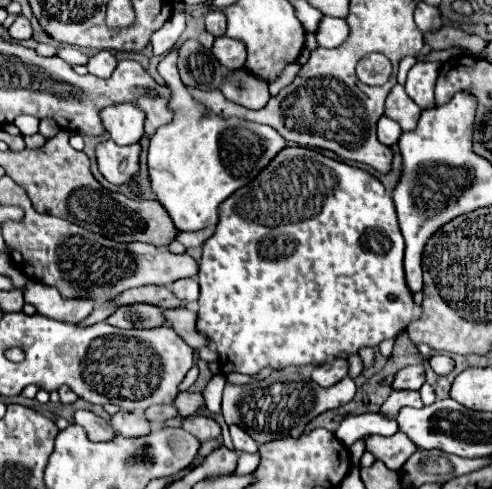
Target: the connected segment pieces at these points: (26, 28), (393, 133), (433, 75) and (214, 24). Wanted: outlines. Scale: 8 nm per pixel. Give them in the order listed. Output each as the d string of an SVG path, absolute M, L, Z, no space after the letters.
M18 16L14 20L14 24L8 28L8 34L14 40L28 40L32 36L32 26L30 26L30 22L24 16Z
M382 116L382 118L378 120L378 140L380 140L382 144L392 146L392 144L396 144L396 142L400 140L400 136L402 136L402 128L400 128L400 124L396 124L392 118Z
M416 62L412 66L412 70L408 72L408 80L404 84L406 94L424 110L424 108L432 108L434 104L434 82L438 78L436 66L440 68L440 64L432 64L432 62Z
M210 10L204 18L204 24L206 24L206 30L212 34L212 36L224 36L224 28L226 28L226 16L222 12L216 12L216 10Z

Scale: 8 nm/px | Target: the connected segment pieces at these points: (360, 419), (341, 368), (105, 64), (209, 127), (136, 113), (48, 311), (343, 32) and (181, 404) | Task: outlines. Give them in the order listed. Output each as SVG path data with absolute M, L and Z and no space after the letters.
M362 414L362 416L346 416L334 434L342 444L346 444L350 448L362 436L370 436L370 434L392 436L392 434L396 434L396 430L400 430L400 428L394 418L388 420L380 414Z
M344 358L330 360L330 362L314 368L314 372L312 372L312 380L324 388L334 386L344 376L348 376L348 360L344 360Z
M100 50L96 56L90 58L90 62L88 62L86 68L88 68L88 72L94 74L94 76L108 78L108 76L114 72L116 64L118 64L118 60L116 60L116 56L114 56L110 50Z
M174 50L166 54L158 66L166 88L170 88L168 108L174 112L174 118L170 124L160 126L150 138L148 168L158 202L168 210L178 230L190 232L214 228L218 224L218 206L238 188L252 182L288 142L270 126L242 118L226 120L202 108L182 84L176 58L178 52Z
M112 104L100 110L108 136L120 144L134 144L144 136L144 112L136 104Z
M28 282L24 290L24 298L28 304L34 304L40 314L60 322L72 322L72 324L82 322L94 308L94 300L62 298L58 288L44 286L40 282Z
M324 16L320 20L320 26L316 30L316 42L324 48L336 48L348 38L348 24L342 18L328 18Z
M182 392L176 396L174 404L176 404L180 416L192 416L192 414L196 414L196 410L200 410L204 406L204 396L202 396L202 392Z

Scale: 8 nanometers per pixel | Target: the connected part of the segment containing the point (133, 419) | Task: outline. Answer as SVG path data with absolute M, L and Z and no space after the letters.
M120 410L116 416L112 416L110 426L116 432L120 432L120 436L136 436L138 438L138 436L146 436L148 432L152 432L152 424L146 418L124 412L124 410Z

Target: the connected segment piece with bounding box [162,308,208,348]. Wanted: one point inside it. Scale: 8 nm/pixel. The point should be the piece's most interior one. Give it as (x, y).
(184, 321)

